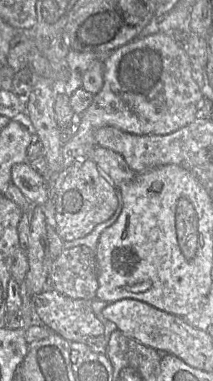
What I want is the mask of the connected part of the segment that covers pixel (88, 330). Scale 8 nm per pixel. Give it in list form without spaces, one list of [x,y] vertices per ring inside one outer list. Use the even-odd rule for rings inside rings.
[[[48,290],[34,297],[34,306],[43,324],[69,342],[85,342],[105,333],[105,326],[95,315],[91,300],[73,299]]]

